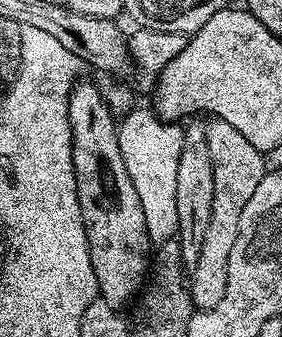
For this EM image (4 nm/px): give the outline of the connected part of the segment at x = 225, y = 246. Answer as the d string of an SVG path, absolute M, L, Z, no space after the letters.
M212 117L205 125L205 144L209 144L209 160L213 164L213 212L209 216L209 228L205 228L205 240L201 244L201 252L197 256L197 264L189 271L189 289L191 304L195 310L217 308L225 297L225 284L229 284L229 251L233 248L233 240L237 240L237 227L241 221L241 212L249 196L253 196L257 184L261 184L265 173L263 166L264 151L253 148L233 124L225 124L225 120Z

